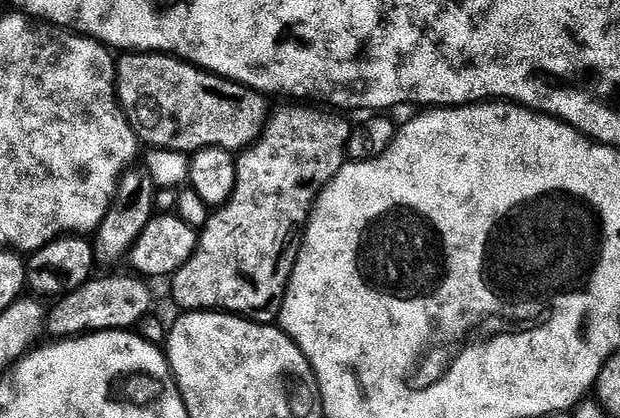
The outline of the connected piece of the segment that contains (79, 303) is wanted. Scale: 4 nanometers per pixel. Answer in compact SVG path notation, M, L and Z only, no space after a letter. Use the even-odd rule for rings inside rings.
M95 275L84 286L66 293L48 314L48 332L54 338L81 336L87 332L121 332L141 325L151 315L154 296L145 279L137 275ZM146 283L146 284L145 284ZM134 324L134 325L133 325Z

